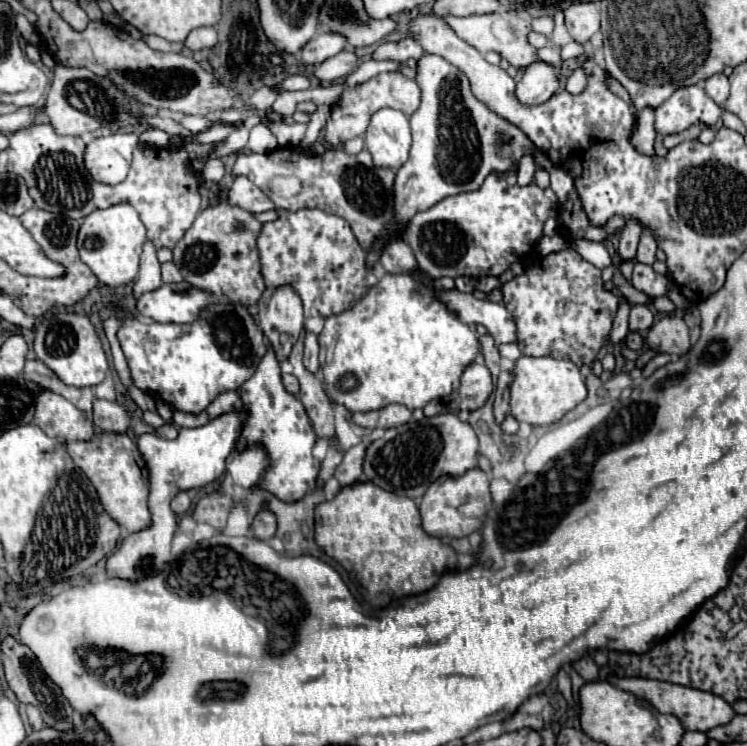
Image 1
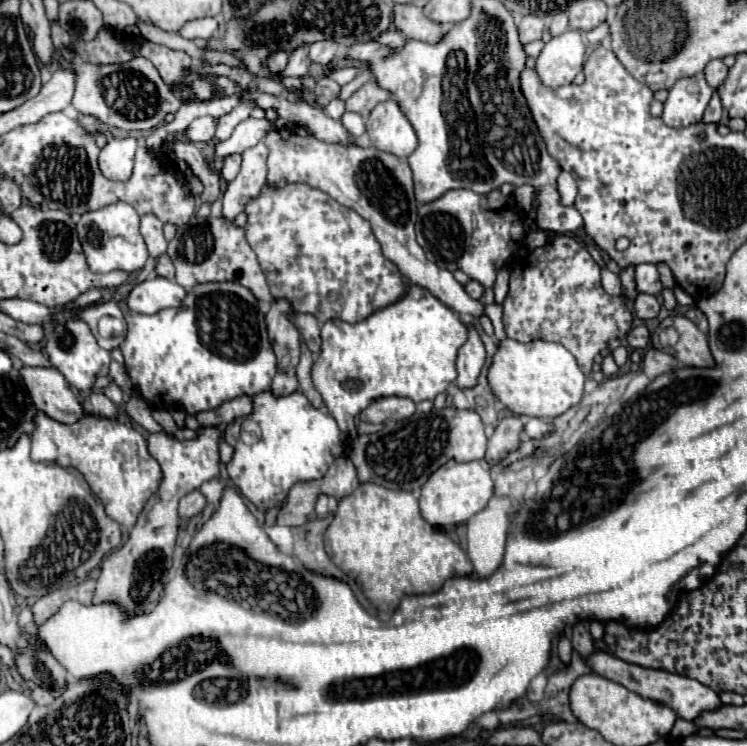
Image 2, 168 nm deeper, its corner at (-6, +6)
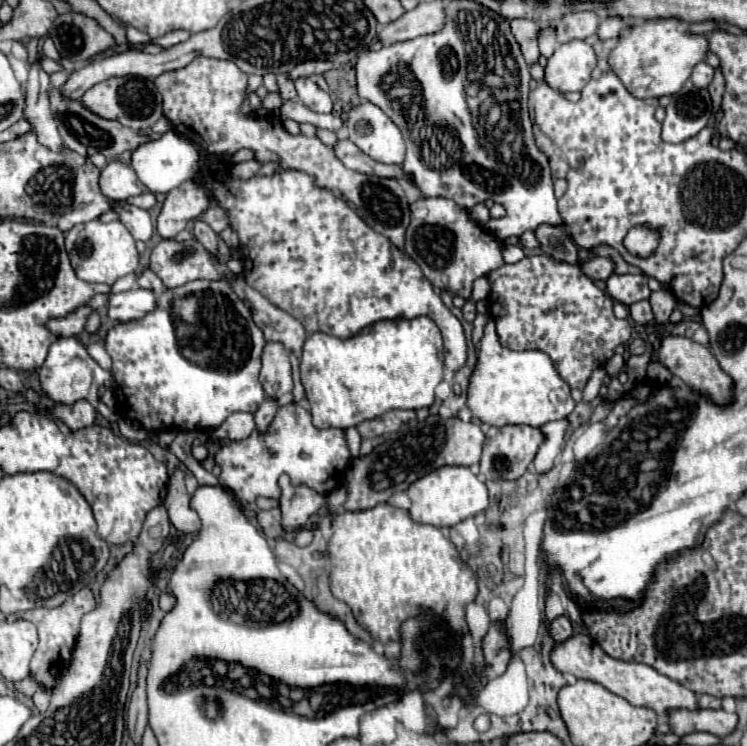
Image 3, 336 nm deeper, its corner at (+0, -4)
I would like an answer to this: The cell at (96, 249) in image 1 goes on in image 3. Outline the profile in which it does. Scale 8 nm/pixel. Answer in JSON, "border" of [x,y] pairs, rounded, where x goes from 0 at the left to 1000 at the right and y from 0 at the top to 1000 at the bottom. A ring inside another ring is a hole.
{"border":[[[123,295],[115,300],[99,303],[94,311],[88,311],[88,338],[96,349],[96,359],[102,370],[120,381],[137,378],[150,383],[158,373],[187,362],[182,322],[177,319],[177,314],[169,308],[169,303],[161,295],[153,295],[153,298]]]}

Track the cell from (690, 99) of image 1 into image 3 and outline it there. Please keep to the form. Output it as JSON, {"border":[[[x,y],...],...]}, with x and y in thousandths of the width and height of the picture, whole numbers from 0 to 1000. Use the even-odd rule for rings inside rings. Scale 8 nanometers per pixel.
{"border":[[[929,115],[913,118],[897,131],[892,142],[892,158],[886,164],[886,188],[916,190],[932,182],[942,169],[953,164],[953,137],[948,121]]]}

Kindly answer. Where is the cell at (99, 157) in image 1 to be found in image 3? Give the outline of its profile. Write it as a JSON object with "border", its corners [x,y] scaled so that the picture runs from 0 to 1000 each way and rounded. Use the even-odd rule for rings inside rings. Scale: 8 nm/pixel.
{"border":[[[147,214],[137,231],[134,231],[134,255],[147,268],[169,268],[171,263],[182,263],[193,255],[190,244],[179,239],[179,228],[174,228],[174,220],[163,214]]]}

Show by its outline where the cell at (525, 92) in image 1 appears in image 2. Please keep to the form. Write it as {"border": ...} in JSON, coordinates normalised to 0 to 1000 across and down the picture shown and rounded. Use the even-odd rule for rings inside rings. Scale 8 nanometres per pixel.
{"border":[[[760,40],[739,51],[728,62],[726,72],[718,80],[718,97],[723,107],[736,118],[766,113],[782,91],[784,70],[787,62],[782,56],[779,43]]]}

